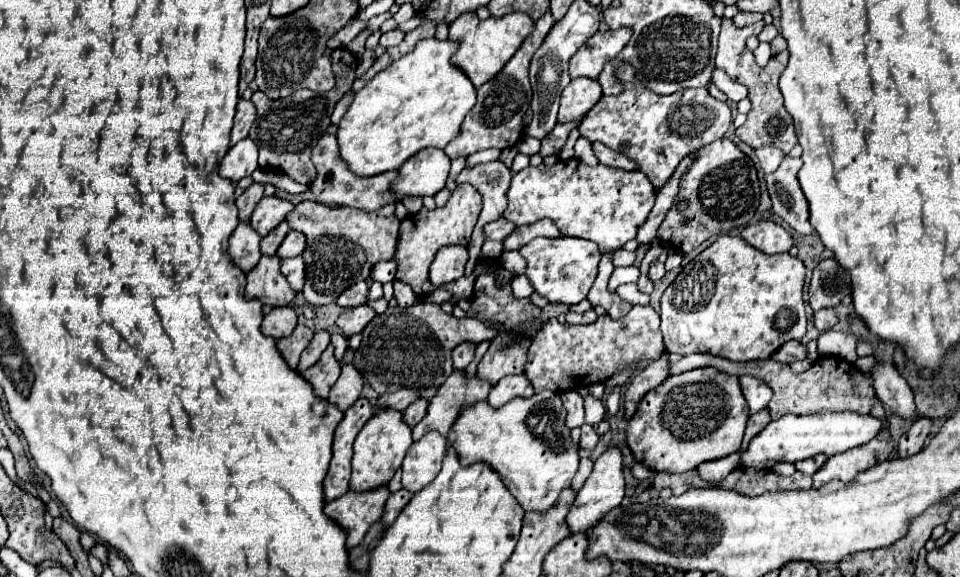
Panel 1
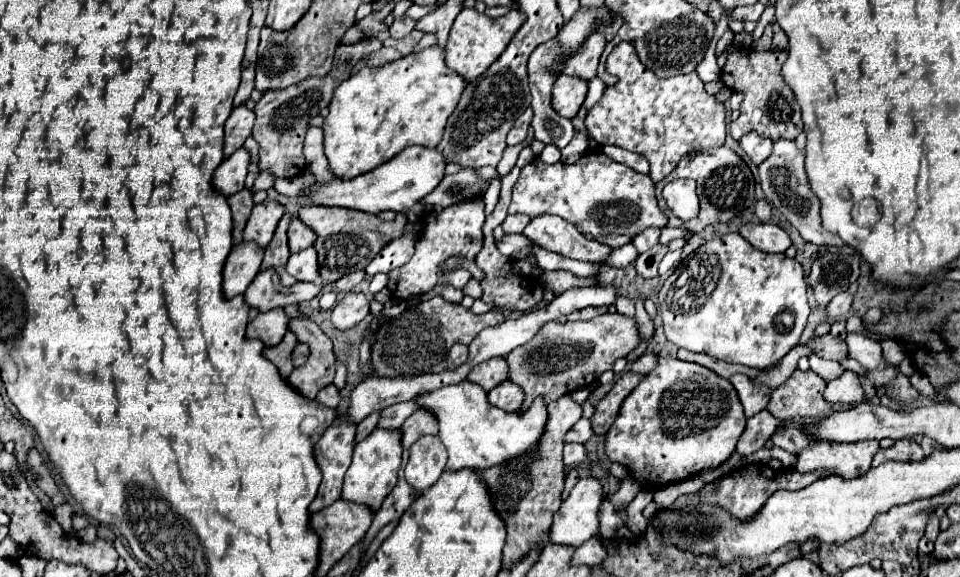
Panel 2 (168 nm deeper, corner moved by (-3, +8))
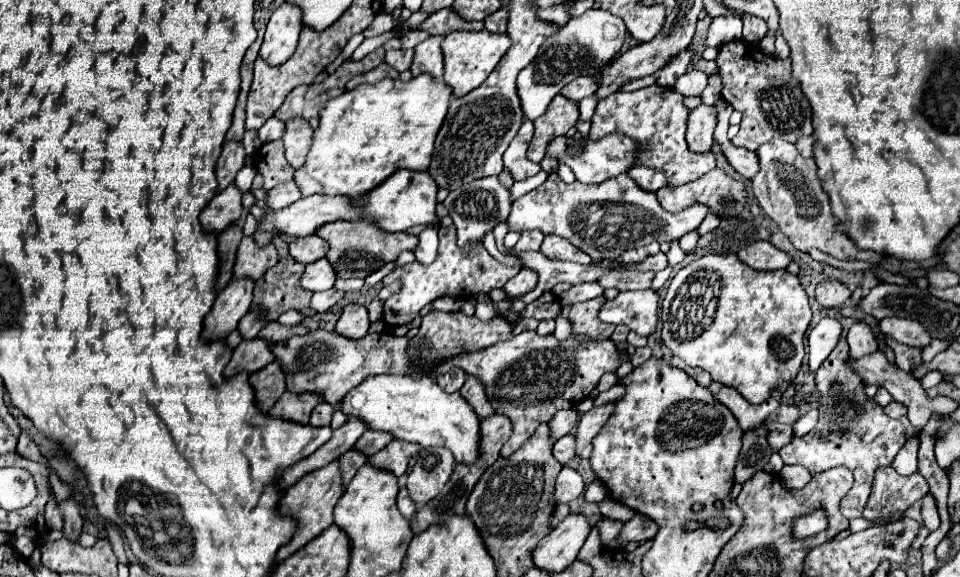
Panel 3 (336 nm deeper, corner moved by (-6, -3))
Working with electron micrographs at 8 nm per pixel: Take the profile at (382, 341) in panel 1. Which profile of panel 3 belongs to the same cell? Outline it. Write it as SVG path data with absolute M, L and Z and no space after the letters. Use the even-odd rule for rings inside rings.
M432 310L424 316L424 322L418 328L418 334L414 338L410 338L410 342L408 342L408 358L410 358L412 376L414 378L432 376L434 368L440 362L446 362L448 358L454 358L464 352L476 352L476 350L488 348L488 346L508 340L508 338L512 338L512 324L502 316L496 316L490 322L482 322L482 320L478 320L474 316L466 316L462 312ZM412 362L414 362L414 366L412 366Z

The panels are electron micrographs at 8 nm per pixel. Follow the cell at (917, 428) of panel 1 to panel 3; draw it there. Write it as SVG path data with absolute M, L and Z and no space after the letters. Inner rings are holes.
M892 466L876 470L872 494L864 508L864 518L874 520L878 516L888 518L892 510L906 510L916 500L928 494L928 482L920 472L900 476Z

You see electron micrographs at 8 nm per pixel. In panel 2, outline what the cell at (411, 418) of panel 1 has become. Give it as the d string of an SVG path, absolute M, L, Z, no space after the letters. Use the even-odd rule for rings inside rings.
M407 401L407 403L397 403L393 407L387 407L385 411L381 411L381 417L379 417L379 423L377 427L379 429L397 429L401 427L401 423L413 415L413 411L417 411L417 403L415 401Z

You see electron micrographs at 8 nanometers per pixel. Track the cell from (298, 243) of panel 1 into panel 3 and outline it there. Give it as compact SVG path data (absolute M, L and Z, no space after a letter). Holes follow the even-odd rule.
M310 234L308 238L296 238L290 242L290 254L294 256L294 260L298 260L302 264L316 262L316 260L324 258L326 252L328 252L328 242L324 242L316 234Z

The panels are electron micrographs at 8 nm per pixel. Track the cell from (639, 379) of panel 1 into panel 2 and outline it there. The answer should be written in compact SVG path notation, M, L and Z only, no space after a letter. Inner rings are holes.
M623 371L617 379L617 383L613 385L613 389L595 405L595 413L591 417L591 425L593 425L593 433L595 435L605 435L609 429L609 423L613 423L613 419L617 417L617 411L623 403L623 399L629 395L629 391L633 391L633 387L637 387L639 379L643 379L641 375L629 375L629 371Z

